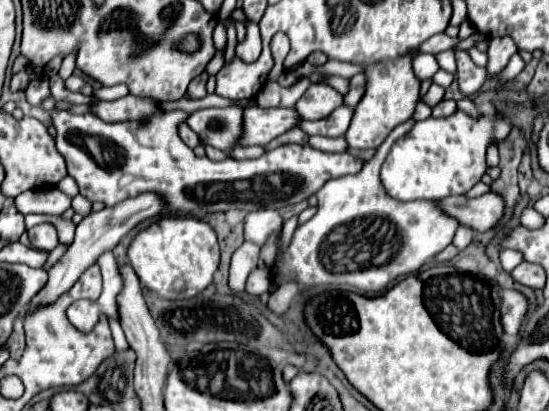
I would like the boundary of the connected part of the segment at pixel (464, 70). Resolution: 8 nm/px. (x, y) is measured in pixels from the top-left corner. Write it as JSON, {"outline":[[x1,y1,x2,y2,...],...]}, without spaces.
{"outline":[[462,49,456,51,456,63,458,63,458,73,456,73,456,77,458,77,458,87,460,87,460,91,462,91,464,95,474,95,474,93,478,93,480,87,484,85,486,77,488,77,488,71,486,71,484,67,478,67,478,65,470,59,468,51,462,51]]}

